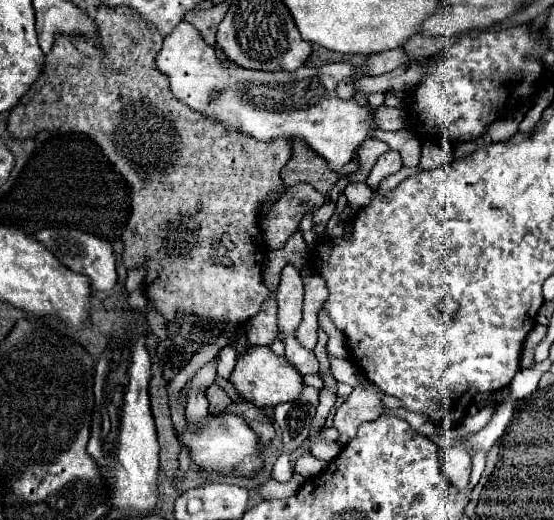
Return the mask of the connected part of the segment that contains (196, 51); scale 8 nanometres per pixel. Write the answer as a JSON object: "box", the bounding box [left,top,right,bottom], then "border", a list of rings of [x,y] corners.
{"box":[157,23,407,171],"border":[[[179,23],[179,25],[175,25],[173,33],[165,37],[163,49],[157,57],[157,67],[163,73],[167,73],[173,95],[179,101],[187,103],[191,109],[195,109],[203,115],[209,115],[217,121],[223,121],[231,129],[249,133],[259,141],[269,141],[275,137],[301,137],[309,143],[309,147],[313,151],[317,151],[321,157],[325,157],[325,161],[329,163],[331,169],[339,171],[343,165],[347,165],[353,159],[353,153],[361,147],[363,139],[369,139],[377,131],[377,123],[375,123],[375,115],[369,107],[359,105],[355,99],[347,99],[347,101],[341,99],[335,93],[337,83],[351,75],[383,75],[387,71],[393,71],[395,67],[399,67],[405,61],[407,61],[407,55],[401,49],[395,49],[395,51],[385,51],[381,55],[369,55],[365,69],[353,69],[347,63],[329,63],[329,65],[321,65],[321,67],[305,67],[303,65],[295,71],[277,71],[277,73],[247,71],[247,69],[237,67],[235,63],[231,63],[229,67],[221,65],[219,59],[215,57],[215,47],[205,45],[195,27],[191,27],[187,23]]]}

